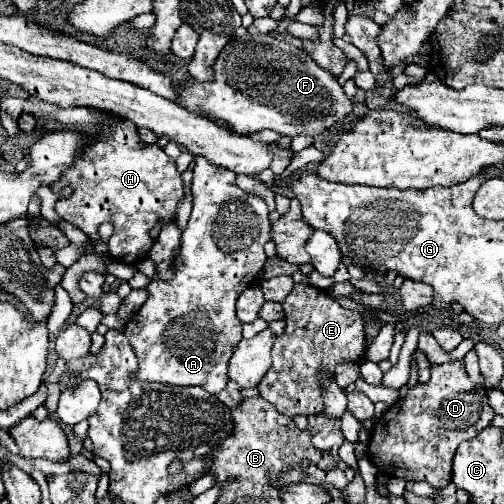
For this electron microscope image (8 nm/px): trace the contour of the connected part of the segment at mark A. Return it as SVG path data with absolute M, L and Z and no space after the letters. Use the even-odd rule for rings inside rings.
M203 156L195 158L193 210L189 224L183 230L179 256L173 262L175 276L167 282L155 278L147 286L147 302L141 306L139 312L131 316L123 330L141 366L137 372L137 380L173 386L203 386L211 394L217 394L221 392L221 388L225 388L225 384L229 382L229 358L237 348L239 340L243 338L241 322L235 314L235 302L245 288L255 284L255 278L267 260L263 246L269 242L269 228L269 210L261 198L249 196L247 192L237 188L233 172L209 164Z

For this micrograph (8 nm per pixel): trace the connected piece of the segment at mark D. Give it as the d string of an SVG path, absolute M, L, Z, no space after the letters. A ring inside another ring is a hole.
M463 360L431 364L431 380L409 388L405 398L397 400L377 418L367 456L383 476L425 480L433 488L445 488L451 482L451 464L457 446L487 428L491 420L493 410L487 404L485 388L469 380Z

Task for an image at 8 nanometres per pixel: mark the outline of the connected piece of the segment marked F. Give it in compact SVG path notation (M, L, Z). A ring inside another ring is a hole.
M269 34L231 40L215 60L213 72L215 80L207 84L187 80L179 90L179 106L221 118L241 134L267 128L291 138L317 136L353 112L353 100L333 74L319 68L303 48Z

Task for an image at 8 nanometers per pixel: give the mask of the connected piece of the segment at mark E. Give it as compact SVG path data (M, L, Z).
M295 284L293 292L281 302L285 312L285 332L277 336L273 344L273 366L259 382L261 396L271 402L277 412L287 416L311 416L323 412L323 400L321 400L321 386L319 386L319 372L321 368L327 368L327 372L333 372L339 362L359 362L365 352L365 322L359 312L347 310L339 306L325 290L319 290L311 284Z

